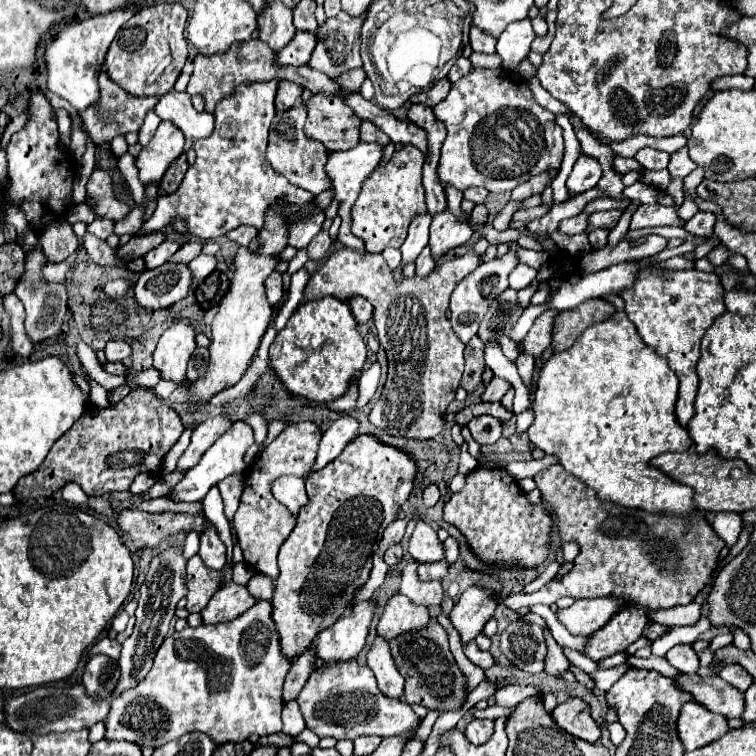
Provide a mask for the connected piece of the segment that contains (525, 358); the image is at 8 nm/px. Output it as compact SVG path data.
M521 352L519 358L515 360L515 364L517 364L517 368L519 368L519 374L521 374L523 382L529 386L529 382L531 382L531 374L533 374L535 358L533 358L531 354L527 354L527 352Z

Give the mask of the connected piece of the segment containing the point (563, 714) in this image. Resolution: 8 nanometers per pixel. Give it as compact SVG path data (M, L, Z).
M569 698L565 704L559 704L551 716L559 728L573 734L575 738L581 738L591 744L597 744L601 738L601 730L591 718L589 706L579 698Z

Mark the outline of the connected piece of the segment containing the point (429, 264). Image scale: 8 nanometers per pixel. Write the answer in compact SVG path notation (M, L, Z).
M425 246L425 250L421 250L421 254L417 256L415 260L415 266L417 266L417 274L419 276L427 276L427 272L431 272L435 268L435 260L431 256L431 250Z

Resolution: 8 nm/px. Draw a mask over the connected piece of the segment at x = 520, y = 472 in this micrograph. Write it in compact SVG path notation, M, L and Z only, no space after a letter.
M545 456L545 458L541 458L541 460L531 460L531 462L511 462L509 466L507 466L507 472L515 478L515 480L523 480L523 478L527 478L527 476L535 476L537 472L541 472L541 470L547 470L549 466L553 466L553 464L557 464L559 460L555 458L555 456Z

